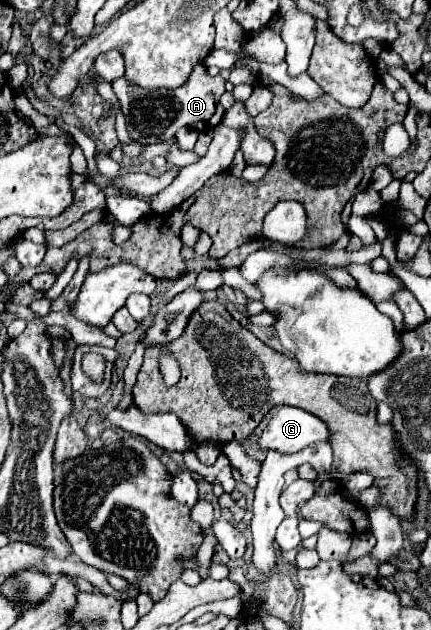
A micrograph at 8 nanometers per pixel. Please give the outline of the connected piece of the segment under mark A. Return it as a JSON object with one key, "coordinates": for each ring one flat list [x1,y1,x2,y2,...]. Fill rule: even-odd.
{"coordinates":[[196,65,192,77,188,77,188,83,174,91,164,91,164,89,146,91,136,85,128,85,128,81,124,79,114,81,112,87,116,97,120,99,130,137,140,145,148,145,174,137,180,127,194,127,198,131,214,129,226,113,224,107,220,105,220,97,226,91,224,83,226,81,220,75,212,77,206,73,204,65]]}

